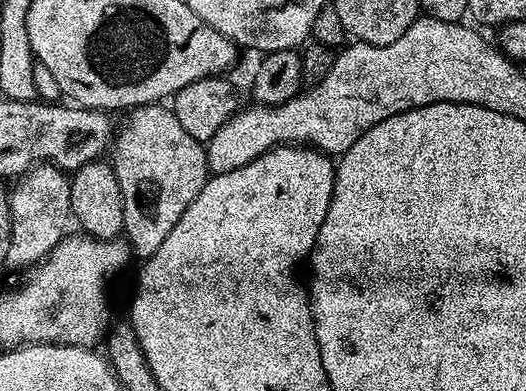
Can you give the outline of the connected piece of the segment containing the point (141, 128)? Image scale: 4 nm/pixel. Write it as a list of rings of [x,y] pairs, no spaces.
[[[148,103],[145,107],[133,108],[126,117],[126,128],[117,132],[112,143],[112,166],[123,194],[122,230],[125,242],[129,250],[133,254],[135,251],[139,260],[144,261],[152,253],[156,253],[156,249],[160,249],[164,237],[168,237],[176,221],[184,217],[184,209],[188,209],[188,205],[196,201],[196,193],[204,189],[208,178],[206,148],[180,125],[169,106]]]

